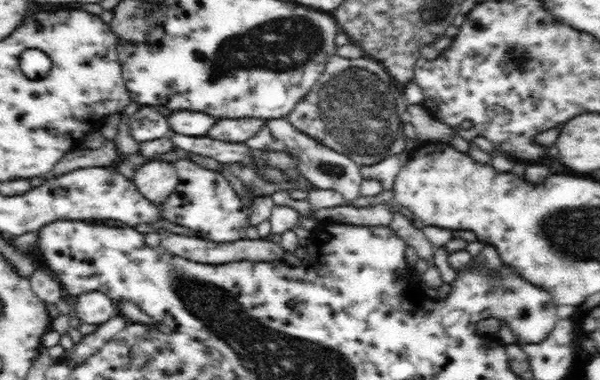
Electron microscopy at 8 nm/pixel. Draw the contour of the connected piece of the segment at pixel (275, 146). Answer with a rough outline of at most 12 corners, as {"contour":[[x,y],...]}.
{"contour":[[285,118],[243,143],[288,151],[304,180],[360,198],[364,179],[349,155],[330,150]]}

